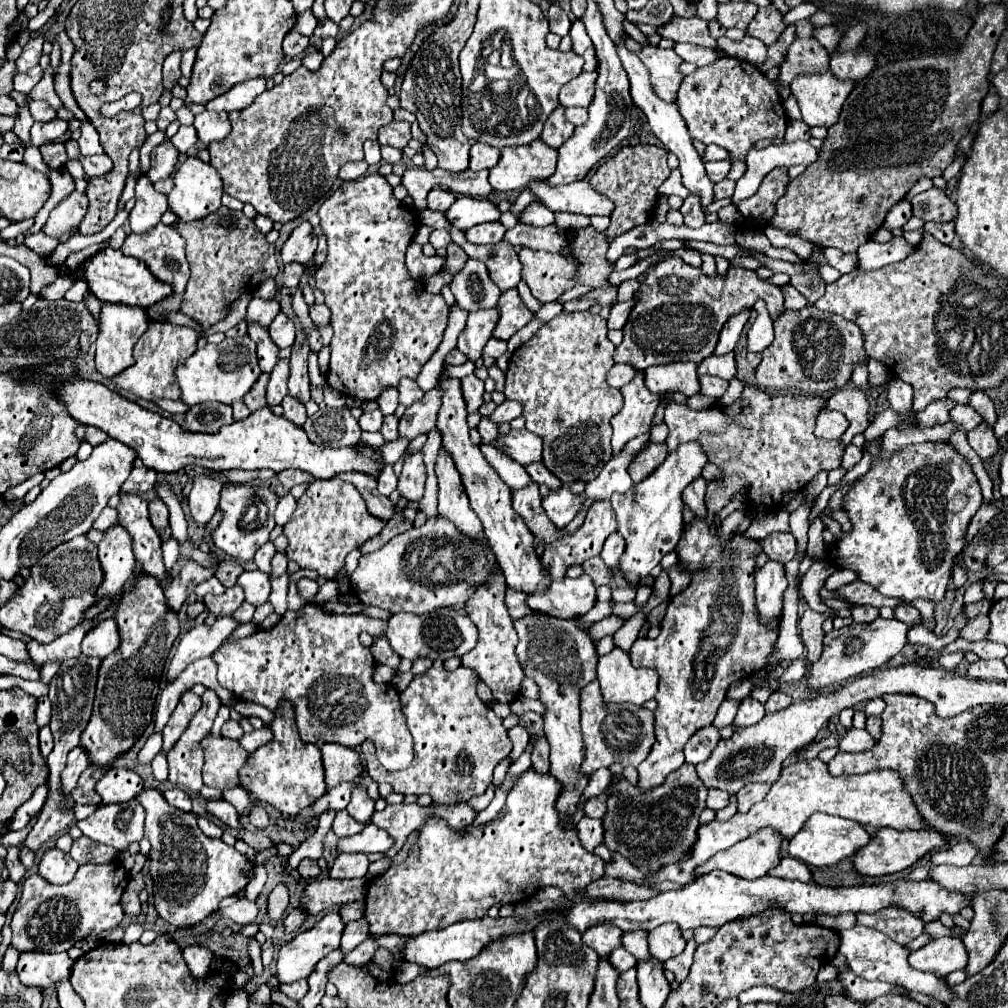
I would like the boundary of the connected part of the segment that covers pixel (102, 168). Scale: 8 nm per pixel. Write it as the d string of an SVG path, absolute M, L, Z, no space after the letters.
M96 155L96 157L88 157L82 163L84 171L88 177L104 177L106 173L112 171L112 161L106 155Z

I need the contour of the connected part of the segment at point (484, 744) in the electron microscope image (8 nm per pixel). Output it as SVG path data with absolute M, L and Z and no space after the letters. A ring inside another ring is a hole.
M434 661L434 665L426 673L414 677L410 685L400 693L402 713L414 737L414 761L408 769L388 771L382 765L378 765L374 743L364 741L364 745L360 745L360 751L362 751L368 775L378 783L390 783L396 793L404 793L404 795L428 793L434 799L434 803L440 803L440 805L462 803L474 795L482 795L492 781L494 767L502 759L506 759L506 755L512 751L512 741L508 739L508 733L502 727L502 719L488 705L484 705L476 695L478 683L480 683L480 675L474 673L474 669L458 667L456 671L448 671L444 667L444 661Z

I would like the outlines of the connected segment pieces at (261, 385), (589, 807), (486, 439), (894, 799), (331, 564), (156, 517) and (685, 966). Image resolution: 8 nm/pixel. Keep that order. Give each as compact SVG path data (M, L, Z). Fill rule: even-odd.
M260 377L260 381L256 381L256 385L248 391L248 397L244 397L244 403L248 405L250 411L258 411L262 407L266 407L266 385L268 385L268 377Z
M606 789L606 793L602 793L602 795L594 797L594 799L590 799L590 801L586 803L584 811L586 811L586 815L588 815L588 817L602 819L602 815L606 813L606 795L608 795L608 793L610 793L610 791Z
M482 417L477 429L483 444L490 444L496 439L499 432L498 425L490 421L490 419L487 419L487 417Z
M810 759L810 761L800 761L790 767L784 767L780 771L778 781L772 785L770 793L762 801L752 805L752 809L748 813L736 813L728 821L714 819L710 823L702 823L698 827L698 837L696 837L694 845L690 847L688 857L684 861L674 863L674 865L664 865L654 873L642 873L636 865L632 867L628 859L624 859L618 853L612 853L612 859L604 865L604 877L618 877L618 879L632 881L636 885L650 885L650 887L656 883L662 883L662 881L674 881L680 885L686 885L688 881L692 881L696 877L696 867L706 863L714 853L732 847L734 843L742 841L744 837L756 833L762 827L774 827L784 837L794 837L804 827L804 823L810 819L810 815L814 815L814 813L846 817L860 825L872 825L876 829L892 827L892 829L904 831L904 829L926 827L918 815L918 809L916 809L912 797L908 795L900 777L894 771L874 769L870 773L862 773L862 775L834 777L828 773L826 763L822 763L820 759Z
M338 477L330 481L314 481L298 499L294 515L284 525L284 535L288 537L286 555L302 569L312 569L326 579L334 579L344 565L344 557L364 541L376 537L384 527L386 521L368 513L364 499L352 483Z
M154 499L150 503L150 521L158 533L168 529L168 509L160 499Z
M694 938L689 939L686 943L685 950L680 955L666 961L663 964L663 969L672 971L678 982L681 983L684 981L688 976L697 946L698 944L694 941Z

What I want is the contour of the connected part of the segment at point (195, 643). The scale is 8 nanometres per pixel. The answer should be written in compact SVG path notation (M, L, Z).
M220 617L214 625L200 625L190 629L178 643L178 649L168 667L168 681L178 677L192 661L212 655L222 641L238 627L232 617Z

